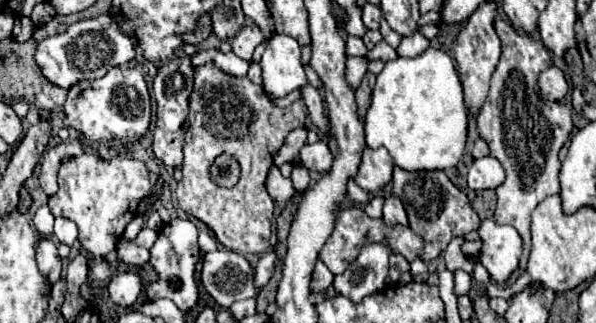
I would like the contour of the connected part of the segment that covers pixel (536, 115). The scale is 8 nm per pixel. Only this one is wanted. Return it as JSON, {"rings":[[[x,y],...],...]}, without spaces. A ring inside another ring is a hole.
{"rings":[[[495,19],[495,31],[501,39],[501,59],[491,75],[491,89],[487,103],[477,117],[479,135],[489,143],[491,155],[505,167],[507,179],[495,189],[497,207],[493,219],[497,223],[513,225],[523,239],[523,255],[519,269],[527,267],[531,251],[531,213],[551,195],[559,193],[559,149],[570,140],[573,121],[571,107],[563,103],[545,103],[537,89],[537,77],[551,67],[551,55],[543,43],[527,33],[517,31],[509,19]]]}

